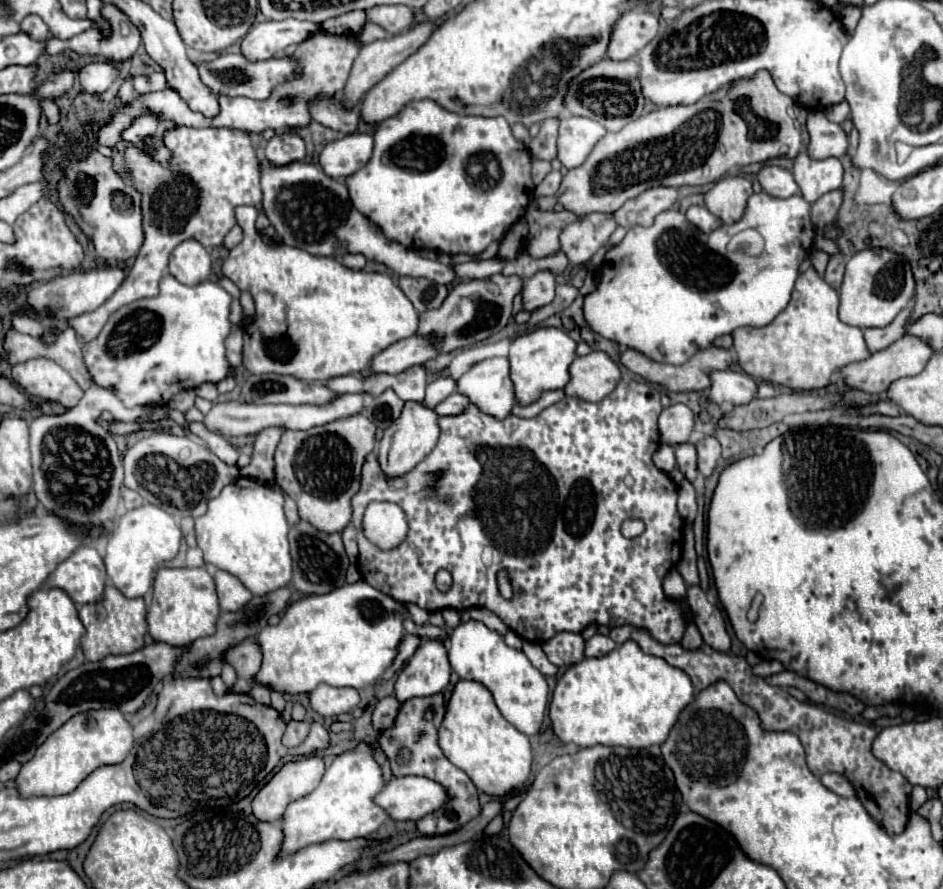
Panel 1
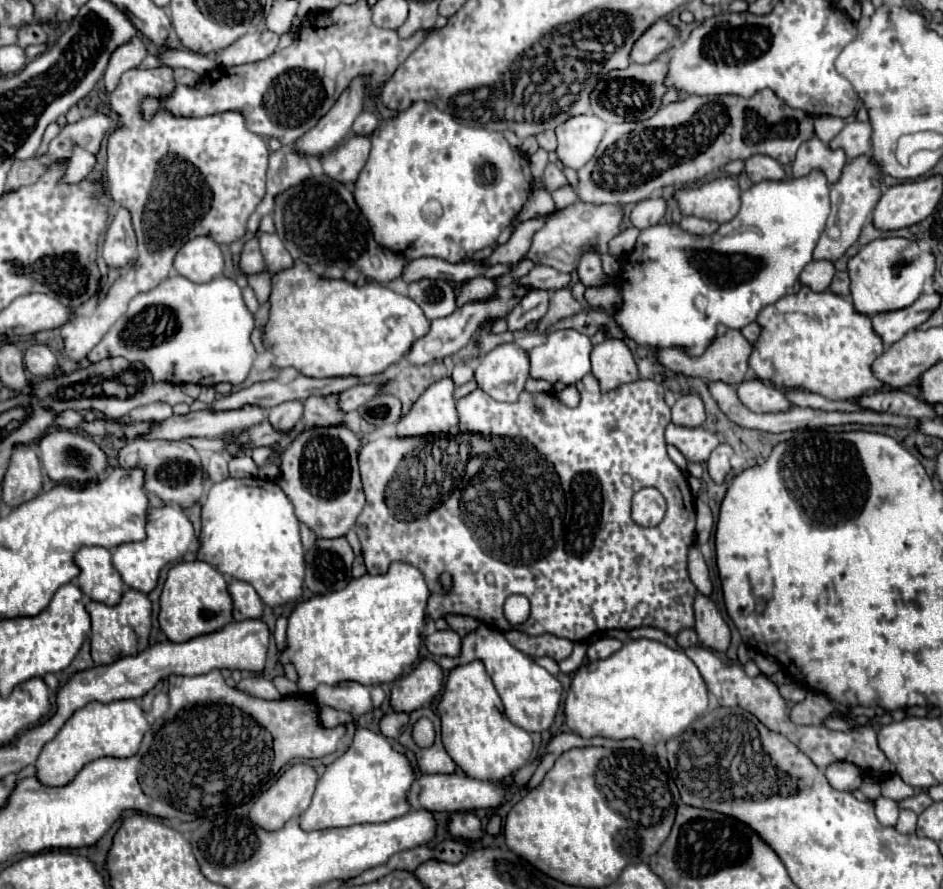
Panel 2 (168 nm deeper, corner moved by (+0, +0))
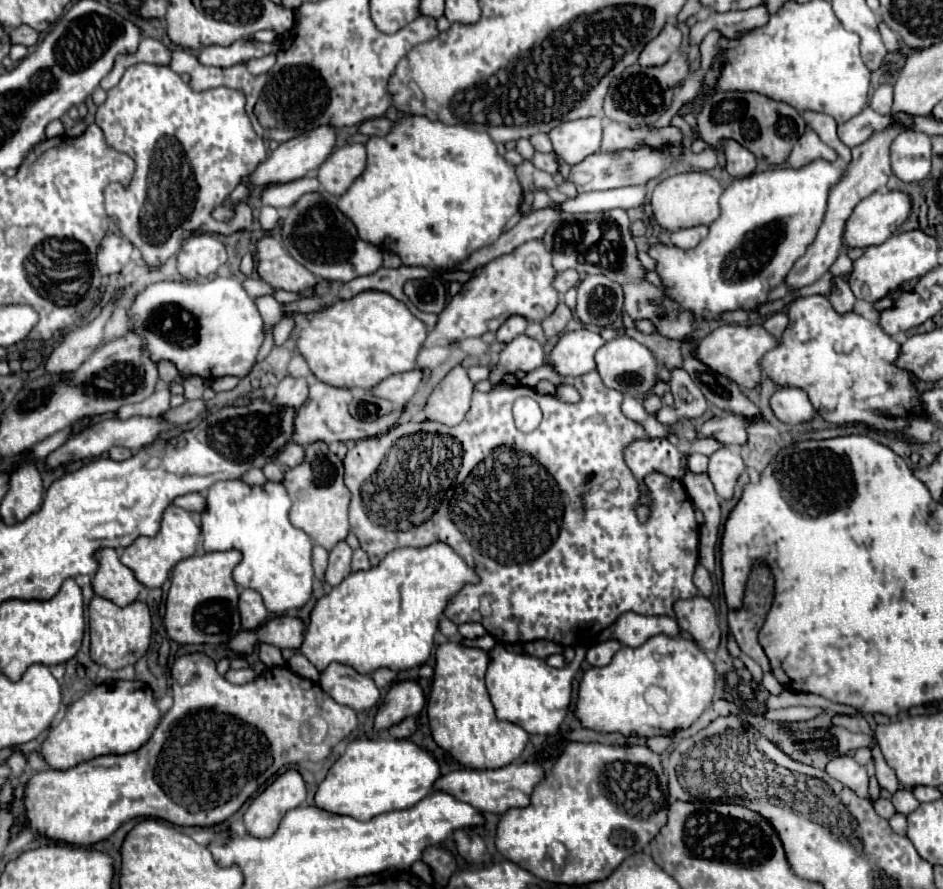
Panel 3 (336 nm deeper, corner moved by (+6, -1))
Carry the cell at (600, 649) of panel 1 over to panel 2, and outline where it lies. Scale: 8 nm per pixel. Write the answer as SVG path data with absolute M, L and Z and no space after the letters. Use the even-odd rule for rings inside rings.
M601 637L601 639L597 639L597 641L593 641L593 643L589 645L589 649L587 649L587 657L589 657L591 661L595 661L595 659L607 659L607 657L613 655L615 651L619 651L621 645L623 645L623 643L617 641L617 639Z

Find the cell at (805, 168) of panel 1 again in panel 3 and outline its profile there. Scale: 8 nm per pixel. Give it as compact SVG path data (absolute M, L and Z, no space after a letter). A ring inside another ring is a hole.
M807 130L795 144L791 156L789 156L789 166L793 168L801 168L813 160L829 160L835 162L837 160L837 152L833 148L829 148L827 144L823 144L819 140L819 136L813 130Z

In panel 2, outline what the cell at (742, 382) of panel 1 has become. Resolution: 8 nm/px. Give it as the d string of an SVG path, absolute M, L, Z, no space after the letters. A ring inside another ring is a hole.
M759 379L743 381L735 389L739 393L739 401L743 401L743 405L747 405L747 409L751 409L753 413L775 413L791 407L781 389L765 385Z

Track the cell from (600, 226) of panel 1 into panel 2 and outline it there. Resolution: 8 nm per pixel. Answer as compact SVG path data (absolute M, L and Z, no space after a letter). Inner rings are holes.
M587 249L581 259L579 259L579 265L577 265L577 273L579 273L579 279L589 287L589 285L601 285L601 283L607 283L609 277L603 273L601 269L601 257L595 249Z

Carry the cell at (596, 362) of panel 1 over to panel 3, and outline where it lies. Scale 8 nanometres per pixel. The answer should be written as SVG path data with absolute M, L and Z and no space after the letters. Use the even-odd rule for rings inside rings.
M629 336L615 338L607 342L603 348L599 348L595 354L595 362L597 362L597 372L607 388L613 388L621 394L629 394L633 398L647 396L659 380L659 366L651 350Z

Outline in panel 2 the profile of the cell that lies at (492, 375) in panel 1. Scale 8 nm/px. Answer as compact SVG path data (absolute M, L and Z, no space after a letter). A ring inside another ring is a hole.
M515 343L499 345L475 369L479 389L497 401L515 401L529 379L529 359Z

